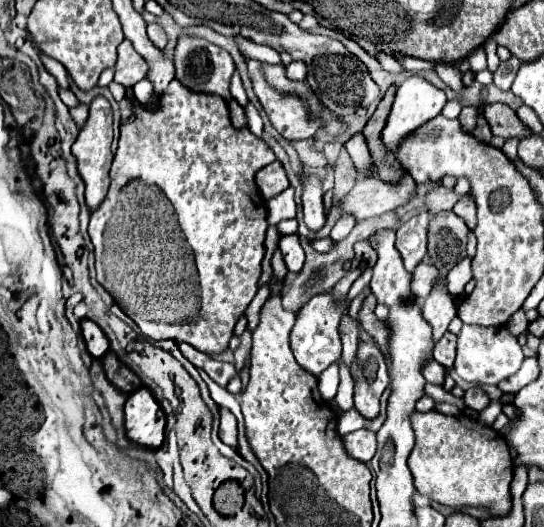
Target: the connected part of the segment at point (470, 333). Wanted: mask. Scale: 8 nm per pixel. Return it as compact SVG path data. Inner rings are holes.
M464 325L458 335L454 371L474 385L498 385L500 381L508 379L508 375L514 375L520 369L522 361L524 361L522 347L518 345L516 337L512 337L504 327Z

